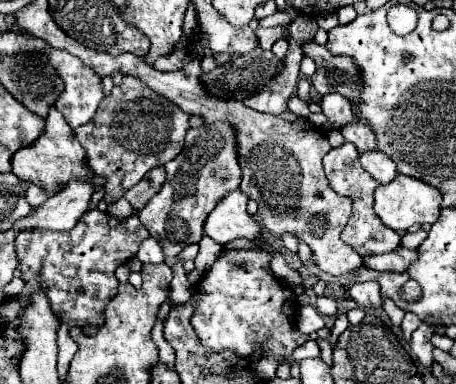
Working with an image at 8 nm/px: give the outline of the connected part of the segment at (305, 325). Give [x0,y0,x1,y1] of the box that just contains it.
[297,306,325,334]

